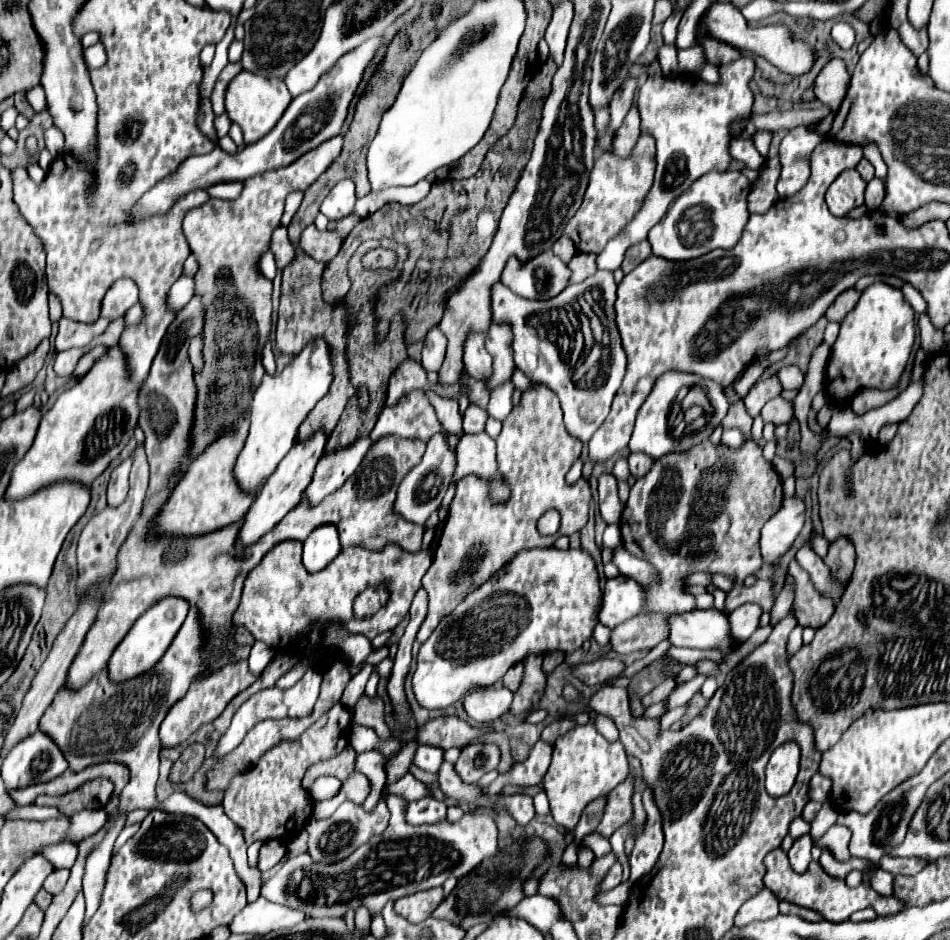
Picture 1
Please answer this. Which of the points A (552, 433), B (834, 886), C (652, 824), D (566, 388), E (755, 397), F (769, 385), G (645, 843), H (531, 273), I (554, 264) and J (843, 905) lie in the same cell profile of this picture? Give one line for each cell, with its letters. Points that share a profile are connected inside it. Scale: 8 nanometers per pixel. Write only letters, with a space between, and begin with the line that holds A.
A
B J
C G
D
E F
H I

